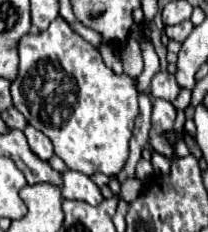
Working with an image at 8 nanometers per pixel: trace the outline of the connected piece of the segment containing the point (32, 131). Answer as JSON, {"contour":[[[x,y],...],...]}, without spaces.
{"contour":[[[27,125],[25,135],[27,135],[27,141],[29,141],[29,145],[31,145],[31,149],[33,149],[33,153],[35,153],[37,157],[41,157],[41,159],[47,161],[47,159],[51,159],[51,157],[55,155],[53,143],[51,143],[51,139],[49,139],[47,135],[43,135],[41,131],[37,131],[37,129],[31,127],[31,125]]]}

